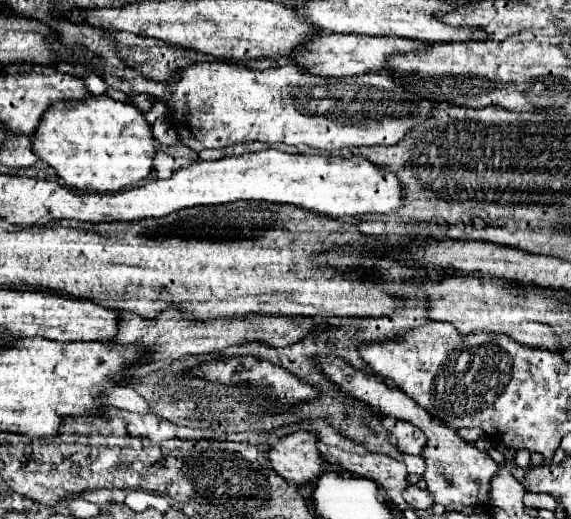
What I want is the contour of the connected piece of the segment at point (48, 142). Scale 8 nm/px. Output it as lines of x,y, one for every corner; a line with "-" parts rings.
87,96
77,102
55,102
47,108
39,126
31,138
31,150
45,160
55,172
65,180
67,186
79,192
121,192
129,184
145,180
153,168
155,138
151,126
145,122
143,114
131,106
117,102
109,96

